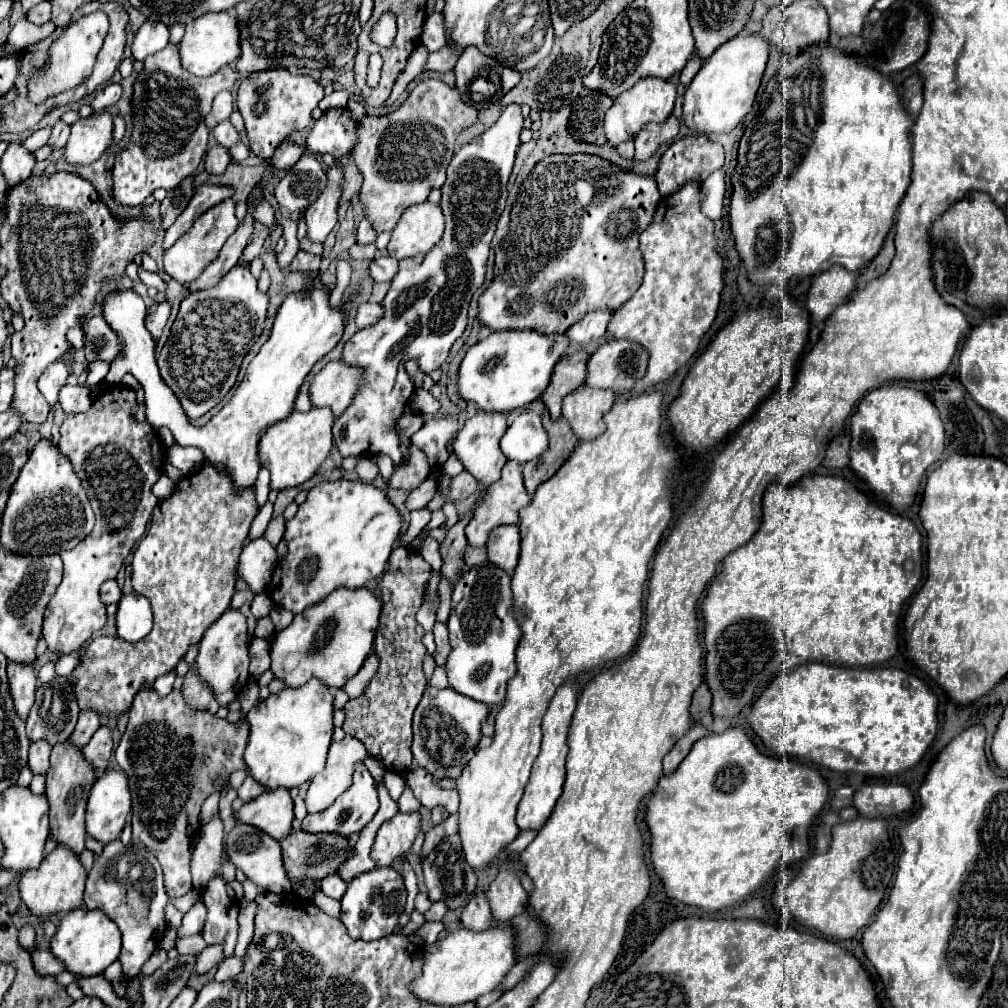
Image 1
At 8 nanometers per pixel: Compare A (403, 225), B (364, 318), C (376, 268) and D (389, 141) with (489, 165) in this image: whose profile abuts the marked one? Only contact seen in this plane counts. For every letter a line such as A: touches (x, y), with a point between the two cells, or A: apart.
A: touches (437, 241)
B: touches (377, 321)
C: touches (396, 272)
D: touches (446, 169)

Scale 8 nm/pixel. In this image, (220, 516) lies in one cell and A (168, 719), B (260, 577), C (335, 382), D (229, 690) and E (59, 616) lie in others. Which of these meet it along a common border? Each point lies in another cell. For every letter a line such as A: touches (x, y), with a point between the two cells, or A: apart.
A: touches (136, 694)
B: touches (237, 562)
C: apart
D: touches (211, 625)
E: touches (147, 524)

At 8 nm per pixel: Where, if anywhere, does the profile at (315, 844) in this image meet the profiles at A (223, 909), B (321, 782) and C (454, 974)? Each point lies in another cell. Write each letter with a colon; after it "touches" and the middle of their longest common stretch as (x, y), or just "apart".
A: apart
B: apart
C: apart

